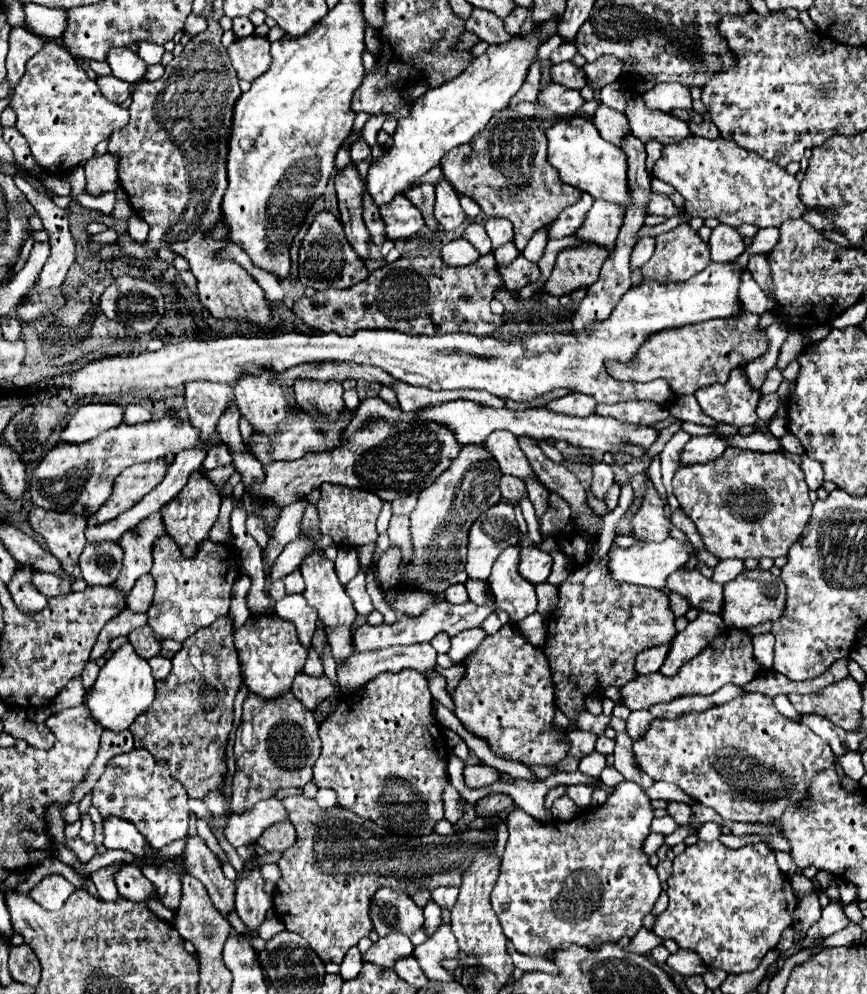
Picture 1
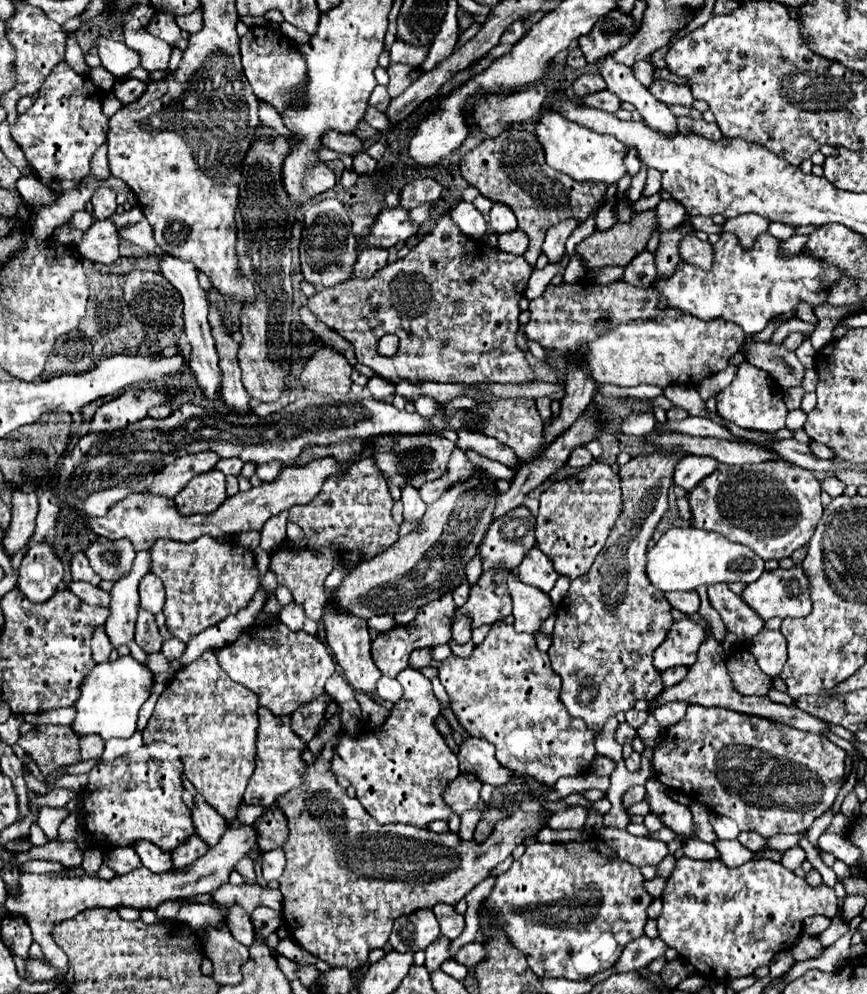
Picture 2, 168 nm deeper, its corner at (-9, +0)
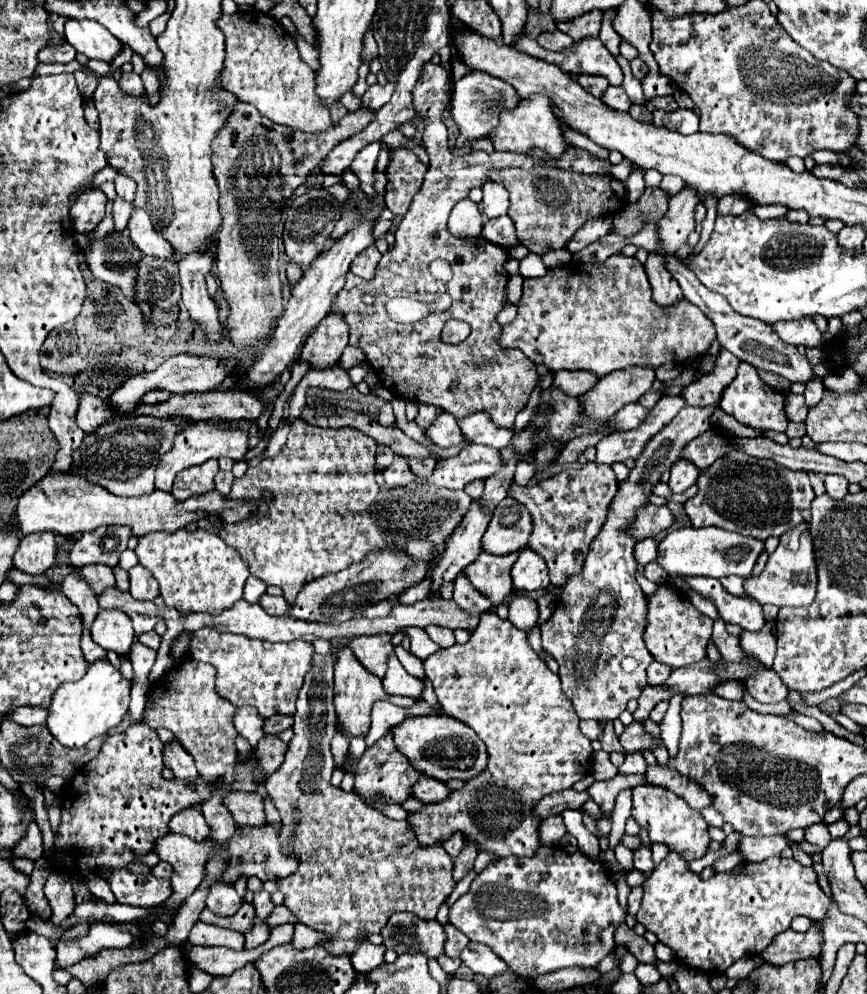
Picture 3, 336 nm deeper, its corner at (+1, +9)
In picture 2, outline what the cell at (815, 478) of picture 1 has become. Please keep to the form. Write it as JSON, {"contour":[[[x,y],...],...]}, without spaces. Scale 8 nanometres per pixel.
{"contour":[[[835,476],[825,478],[825,480],[821,482],[821,488],[823,488],[831,498],[837,498],[837,496],[841,496],[841,494],[845,492],[845,484],[843,484],[841,480],[837,480]]]}

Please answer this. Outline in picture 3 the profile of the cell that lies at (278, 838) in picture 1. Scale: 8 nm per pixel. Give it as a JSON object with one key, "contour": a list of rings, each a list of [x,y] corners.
{"contour":[[[235,791],[225,799],[225,805],[229,813],[233,815],[237,825],[243,827],[265,827],[265,797],[257,791],[245,793],[245,791]]]}

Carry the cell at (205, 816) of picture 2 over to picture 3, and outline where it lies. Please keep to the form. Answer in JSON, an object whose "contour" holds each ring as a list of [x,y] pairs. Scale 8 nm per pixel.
{"contour":[[[177,739],[173,741],[173,745],[165,747],[165,765],[171,767],[171,771],[175,773],[175,779],[179,783],[185,785],[197,785],[199,781],[199,773],[193,765],[193,757],[177,743]]]}

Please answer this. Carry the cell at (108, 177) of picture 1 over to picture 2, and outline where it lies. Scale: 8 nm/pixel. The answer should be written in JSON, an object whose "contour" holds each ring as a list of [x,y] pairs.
{"contour":[[[99,188],[93,194],[91,204],[93,204],[93,216],[95,216],[95,220],[105,220],[111,214],[115,214],[115,210],[117,210],[115,192],[111,192],[109,188]]]}

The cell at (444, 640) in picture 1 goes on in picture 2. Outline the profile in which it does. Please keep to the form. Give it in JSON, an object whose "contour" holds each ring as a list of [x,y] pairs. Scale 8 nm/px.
{"contour":[[[459,616],[459,620],[455,620],[453,624],[453,640],[459,644],[465,644],[471,640],[471,620],[467,620],[467,616]]]}

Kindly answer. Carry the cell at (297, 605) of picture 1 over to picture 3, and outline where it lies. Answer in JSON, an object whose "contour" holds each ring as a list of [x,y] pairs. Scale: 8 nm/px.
{"contour":[[[263,595],[261,599],[261,607],[265,607],[265,611],[269,611],[269,615],[281,617],[281,615],[289,615],[289,603],[283,597],[271,597],[271,595]]]}

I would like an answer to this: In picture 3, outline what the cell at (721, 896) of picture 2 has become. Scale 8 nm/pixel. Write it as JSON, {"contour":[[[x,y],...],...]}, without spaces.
{"contour":[[[671,851],[645,879],[645,897],[637,913],[637,921],[655,933],[657,939],[667,945],[681,965],[701,969],[705,973],[723,973],[731,963],[743,955],[759,955],[777,933],[789,929],[791,919],[805,915],[811,921],[821,921],[831,905],[831,899],[823,893],[817,883],[817,873],[813,867],[803,867],[795,859],[769,857],[761,863],[739,863],[731,871],[715,873],[711,879],[701,879],[693,873],[677,851]]]}

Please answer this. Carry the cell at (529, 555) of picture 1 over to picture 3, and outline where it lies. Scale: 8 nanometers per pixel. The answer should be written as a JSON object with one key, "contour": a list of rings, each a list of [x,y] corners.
{"contour":[[[523,547],[519,551],[519,557],[511,569],[511,577],[513,577],[515,589],[521,589],[521,591],[537,591],[549,585],[545,561],[529,547]]]}

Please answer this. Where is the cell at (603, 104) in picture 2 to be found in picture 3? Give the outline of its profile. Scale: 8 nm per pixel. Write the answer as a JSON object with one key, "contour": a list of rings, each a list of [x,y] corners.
{"contour":[[[607,87],[607,91],[603,93],[601,101],[605,105],[609,105],[611,109],[619,109],[619,111],[627,111],[629,105],[631,105],[631,99],[623,91],[623,87]]]}

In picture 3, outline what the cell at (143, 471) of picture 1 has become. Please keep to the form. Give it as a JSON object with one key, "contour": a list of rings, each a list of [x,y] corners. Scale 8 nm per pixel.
{"contour":[[[197,421],[189,429],[181,431],[177,435],[177,439],[173,441],[173,449],[161,457],[161,465],[157,465],[157,471],[155,471],[155,487],[161,489],[161,491],[171,491],[173,479],[179,471],[201,465],[207,459],[231,457],[231,459],[239,461],[239,459],[245,457],[245,453],[247,453],[247,435],[245,435],[245,431],[239,431],[235,427],[231,427],[229,431],[223,431],[223,429],[217,429],[217,427],[213,427],[205,421],[201,421],[201,423]]]}

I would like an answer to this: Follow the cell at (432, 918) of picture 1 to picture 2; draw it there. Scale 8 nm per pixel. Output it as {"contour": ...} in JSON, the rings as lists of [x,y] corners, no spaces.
{"contour":[[[441,936],[435,944],[431,944],[431,946],[425,950],[425,954],[427,954],[425,968],[427,968],[429,972],[439,970],[441,964],[443,964],[445,960],[449,960],[449,940],[447,940],[445,936]]]}

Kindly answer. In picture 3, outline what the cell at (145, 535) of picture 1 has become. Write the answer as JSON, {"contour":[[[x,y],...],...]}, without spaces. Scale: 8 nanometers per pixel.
{"contour":[[[118,609],[101,610],[91,627],[91,637],[103,649],[113,649],[117,653],[127,653],[135,631],[129,623],[129,615]]]}

